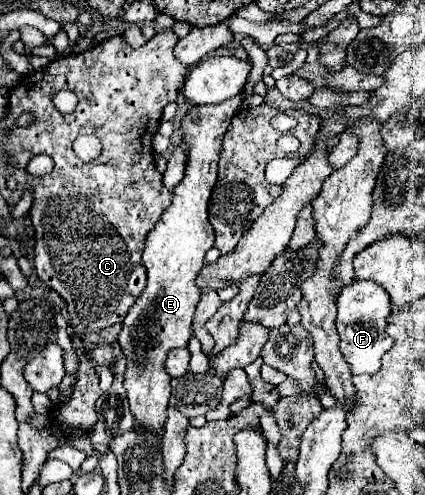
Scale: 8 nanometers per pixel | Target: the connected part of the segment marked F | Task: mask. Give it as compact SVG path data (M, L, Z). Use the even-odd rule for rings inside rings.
M354 281L352 285L346 285L340 291L336 307L338 307L336 329L340 335L340 351L348 361L352 373L376 375L382 367L384 353L392 347L392 339L386 333L386 321L390 315L388 293L372 281Z

